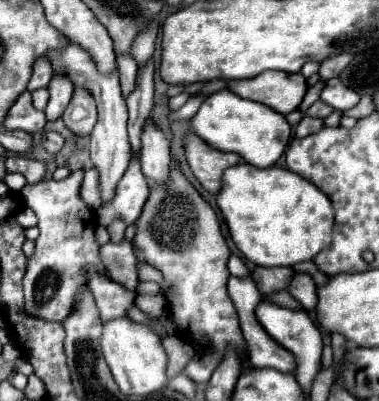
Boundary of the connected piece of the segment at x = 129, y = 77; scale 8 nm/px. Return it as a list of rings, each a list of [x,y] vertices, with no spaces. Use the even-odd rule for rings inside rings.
[[[119,54],[117,56],[117,68],[119,68],[119,78],[121,78],[121,88],[123,96],[129,96],[135,84],[135,72],[137,72],[137,62],[129,54]]]

